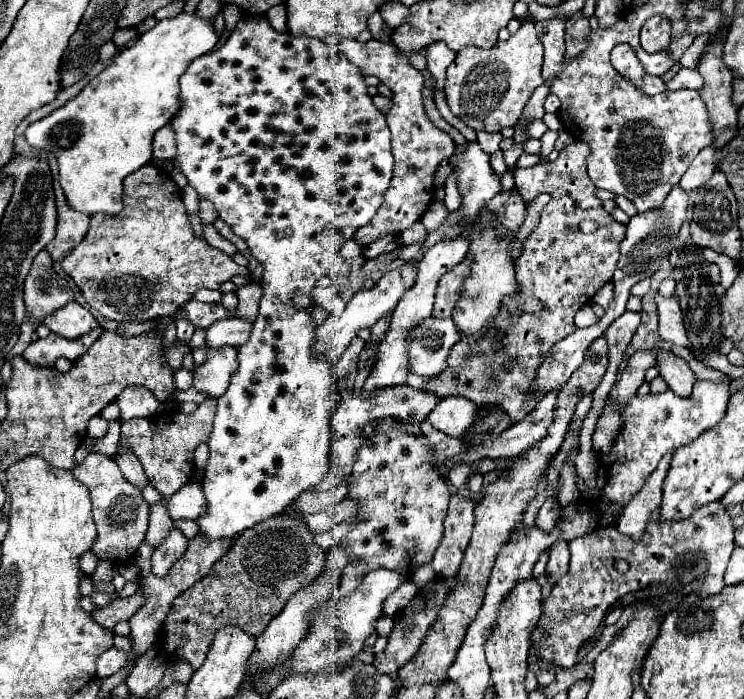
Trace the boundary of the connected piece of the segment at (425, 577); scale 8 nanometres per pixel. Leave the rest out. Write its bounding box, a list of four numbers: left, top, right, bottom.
[412,564,436,589]

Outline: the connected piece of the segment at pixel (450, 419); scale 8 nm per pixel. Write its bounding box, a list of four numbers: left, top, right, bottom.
[427,397,473,437]

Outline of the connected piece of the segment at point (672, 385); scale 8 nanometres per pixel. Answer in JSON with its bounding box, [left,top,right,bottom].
[657,351,695,397]

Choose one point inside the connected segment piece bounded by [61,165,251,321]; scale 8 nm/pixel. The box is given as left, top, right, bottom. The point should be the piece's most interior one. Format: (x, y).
(142, 263)

